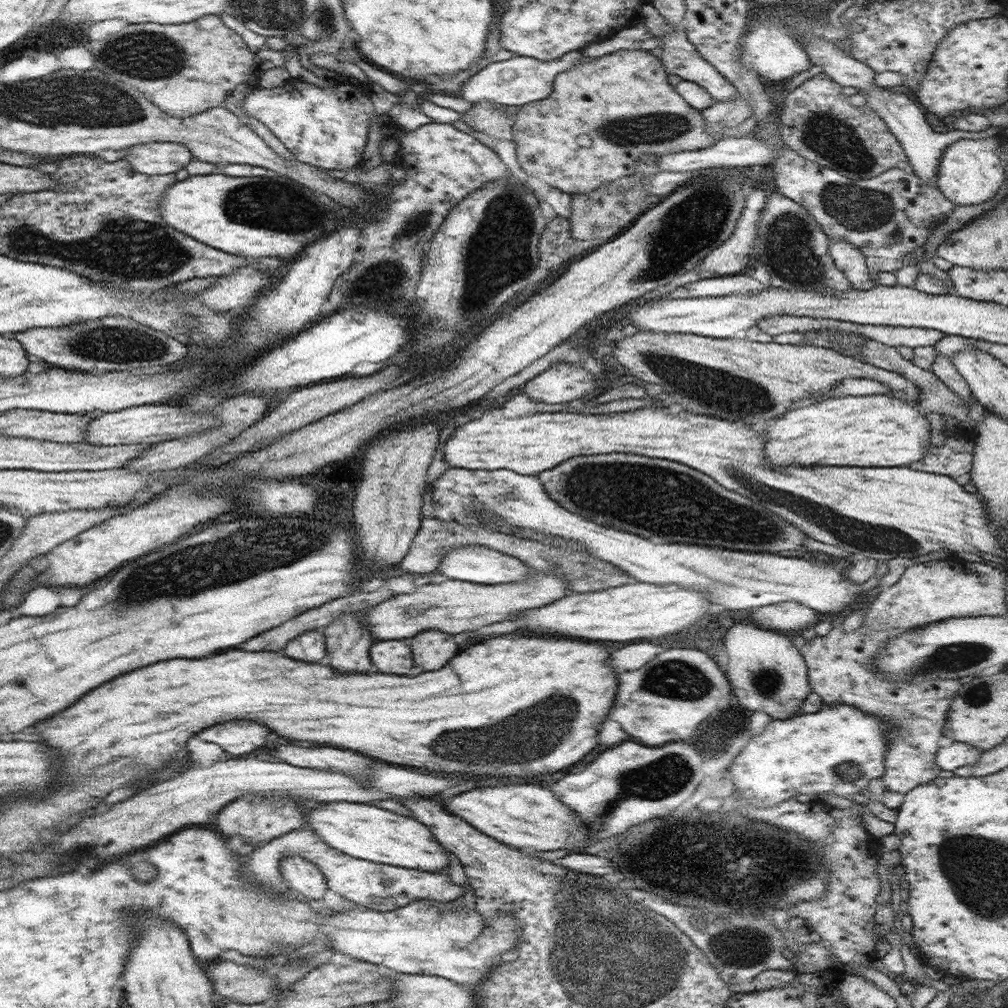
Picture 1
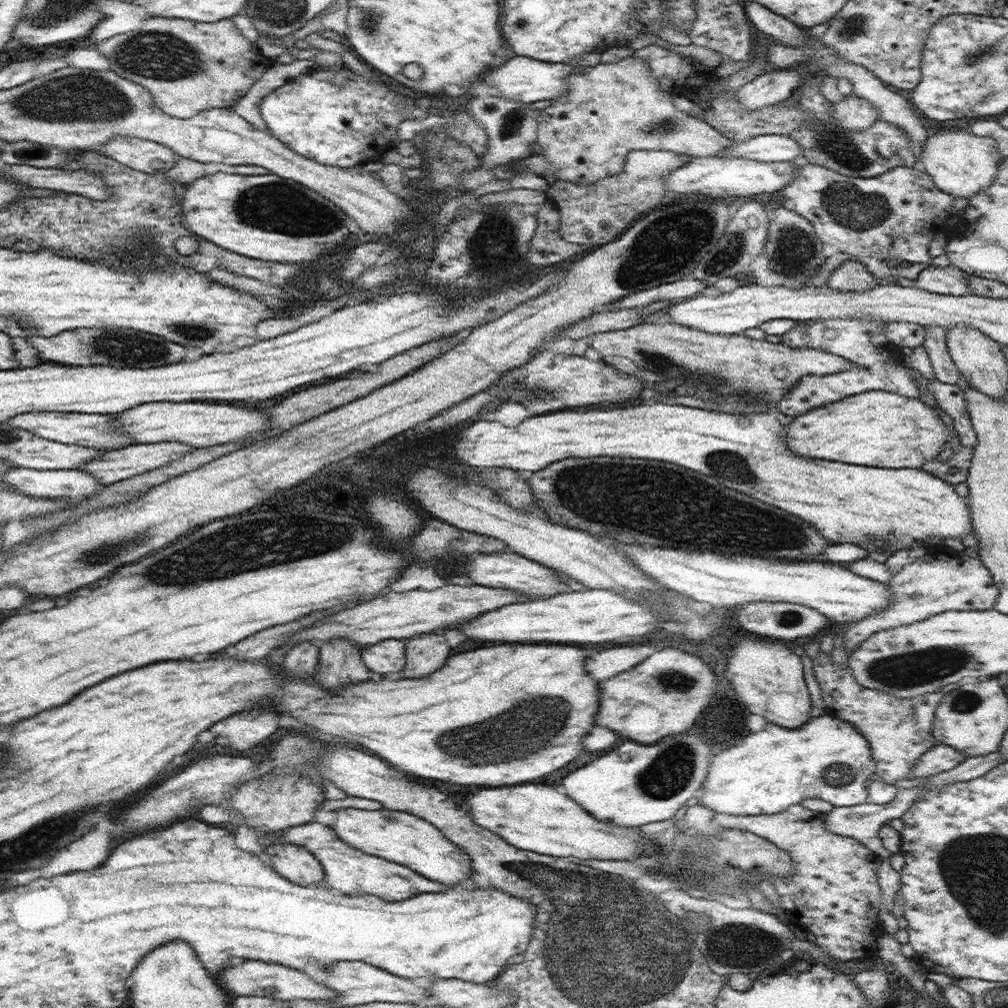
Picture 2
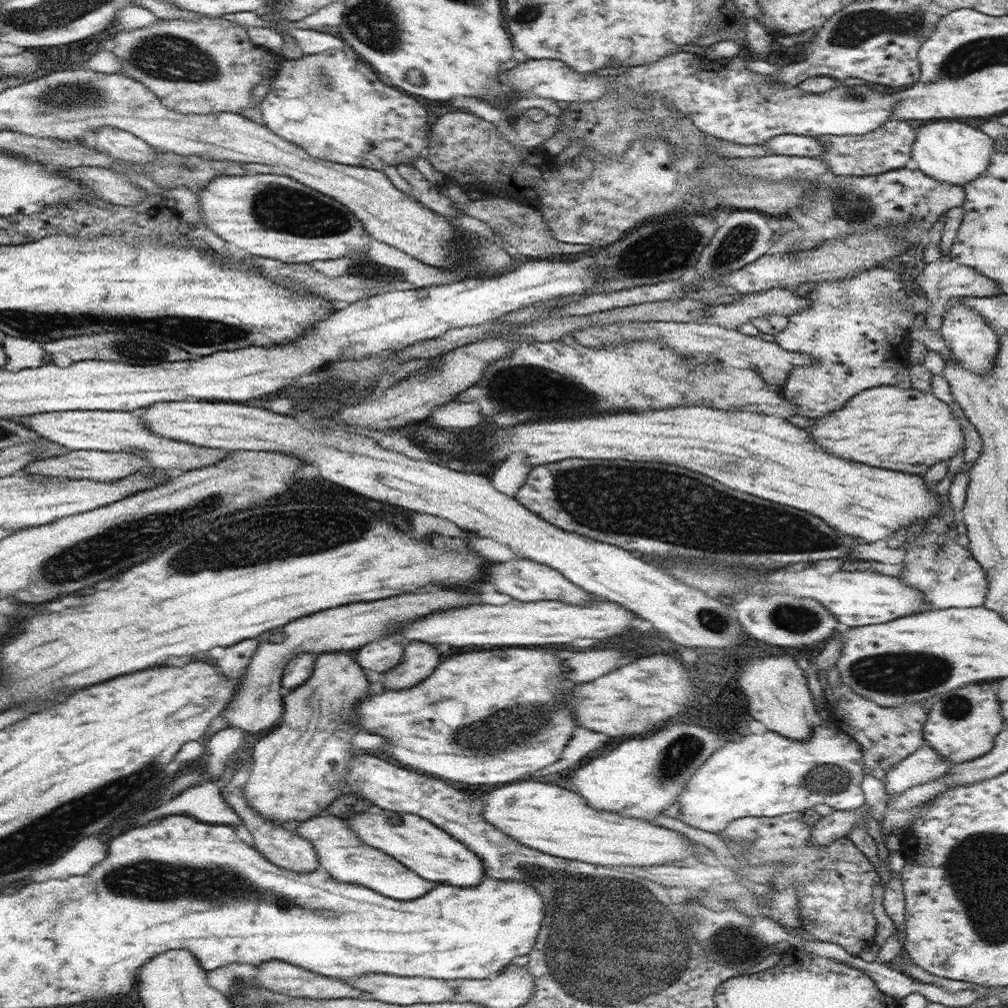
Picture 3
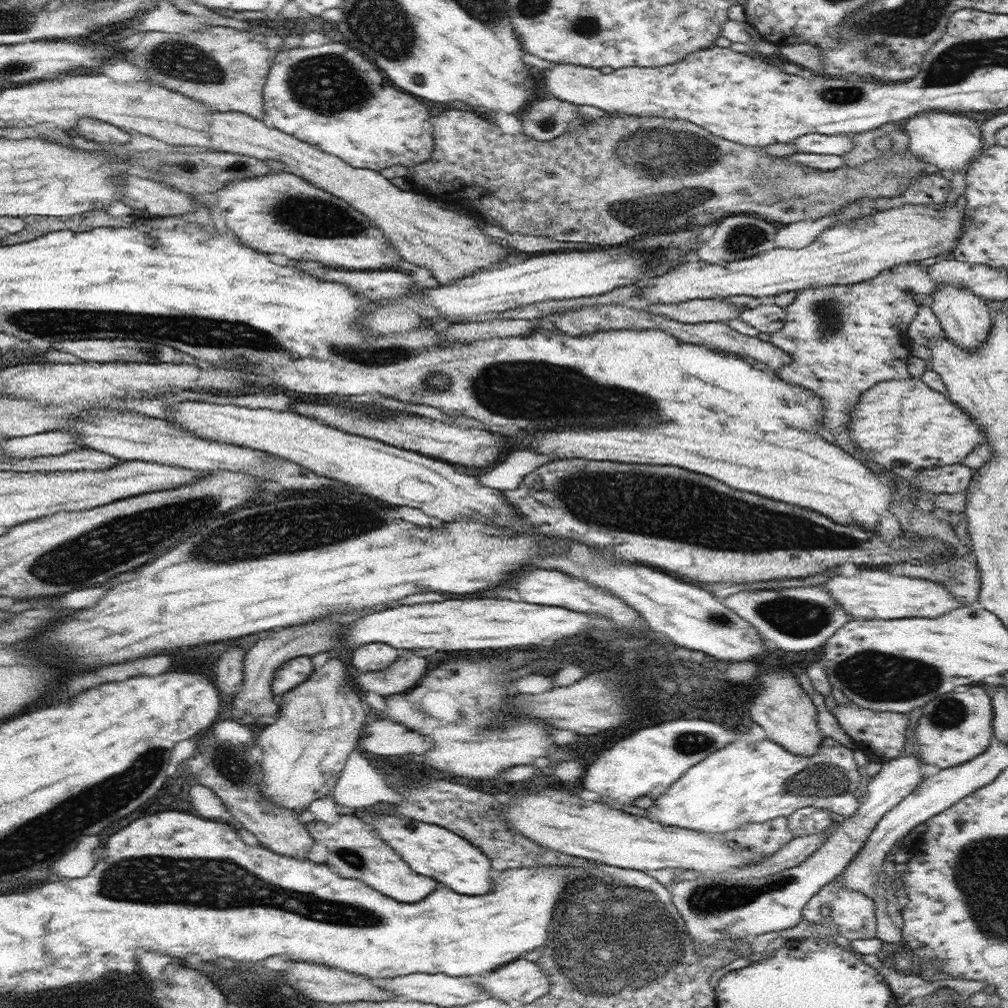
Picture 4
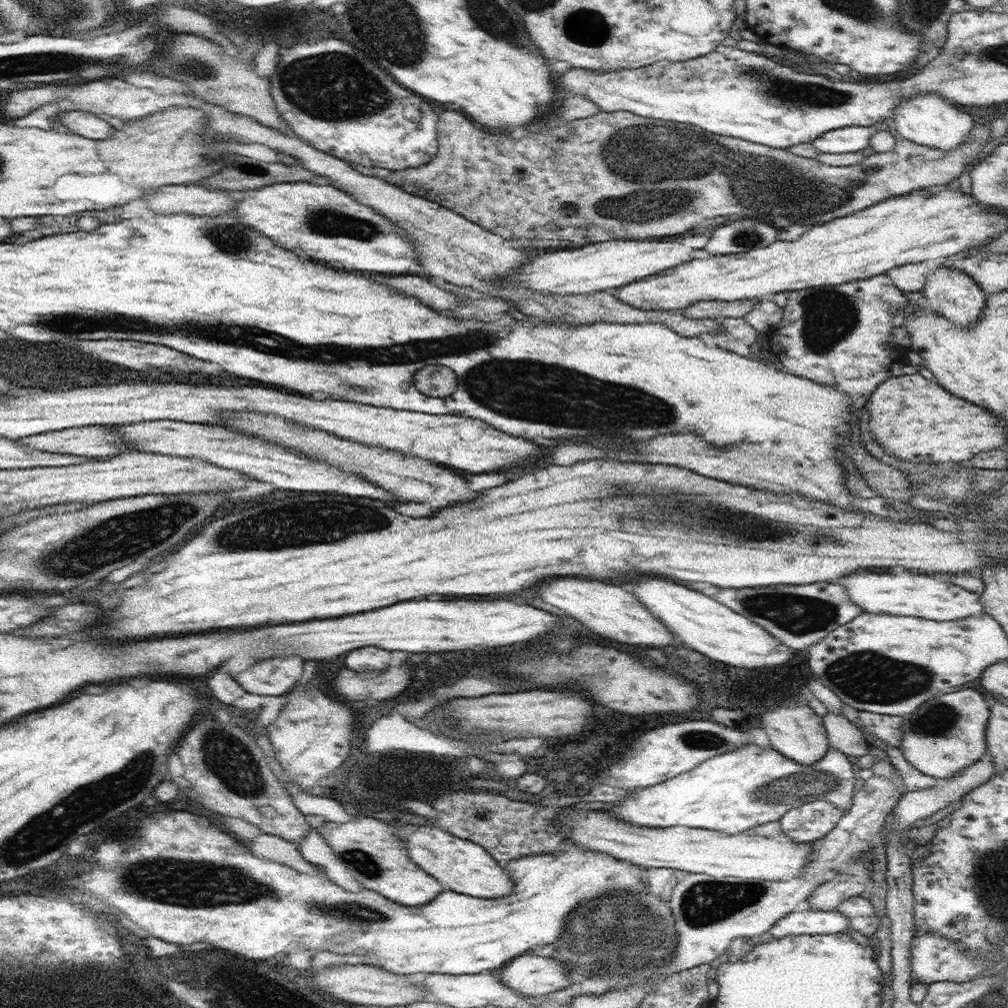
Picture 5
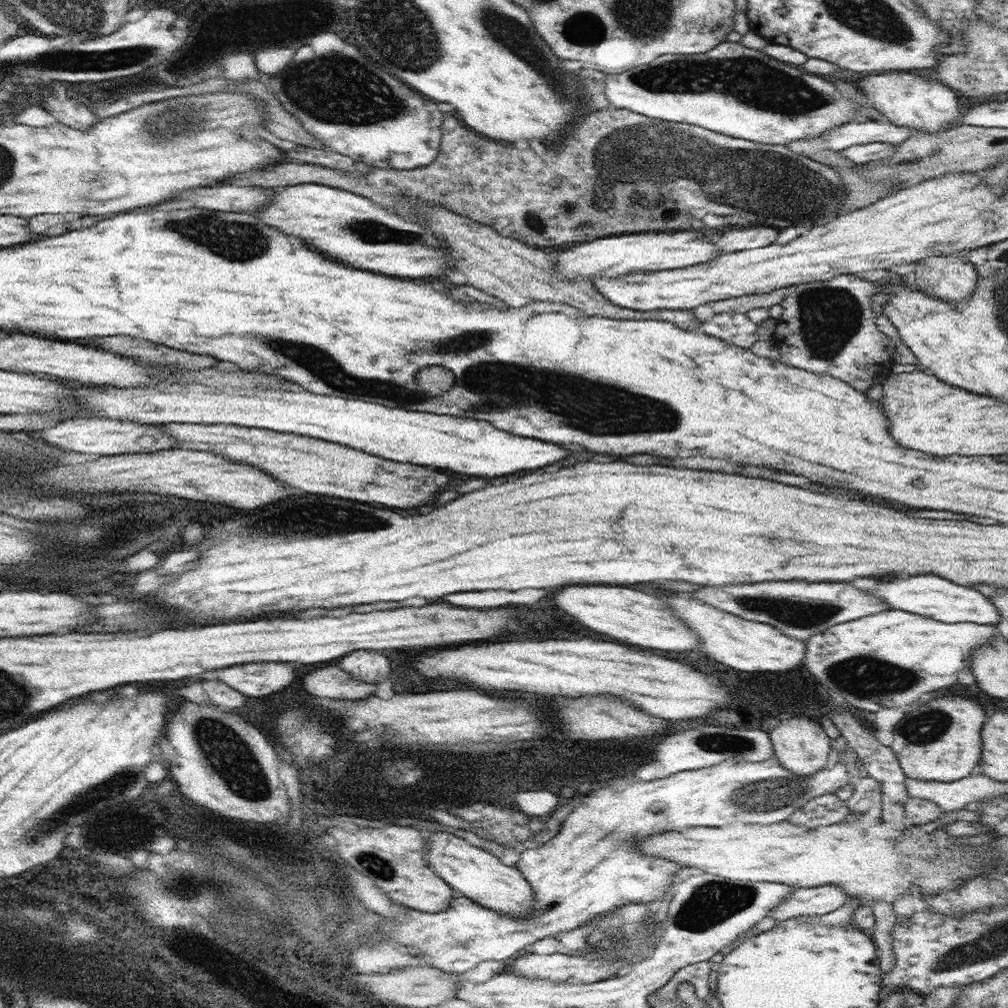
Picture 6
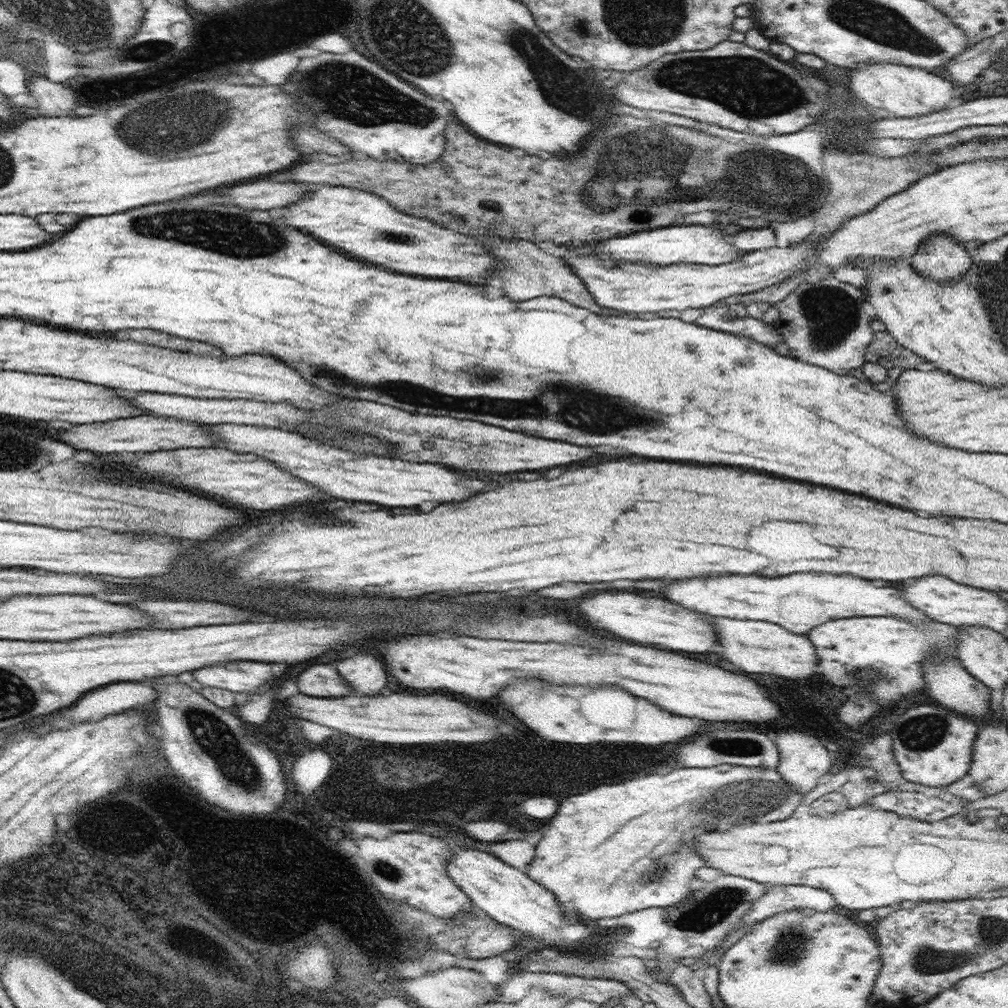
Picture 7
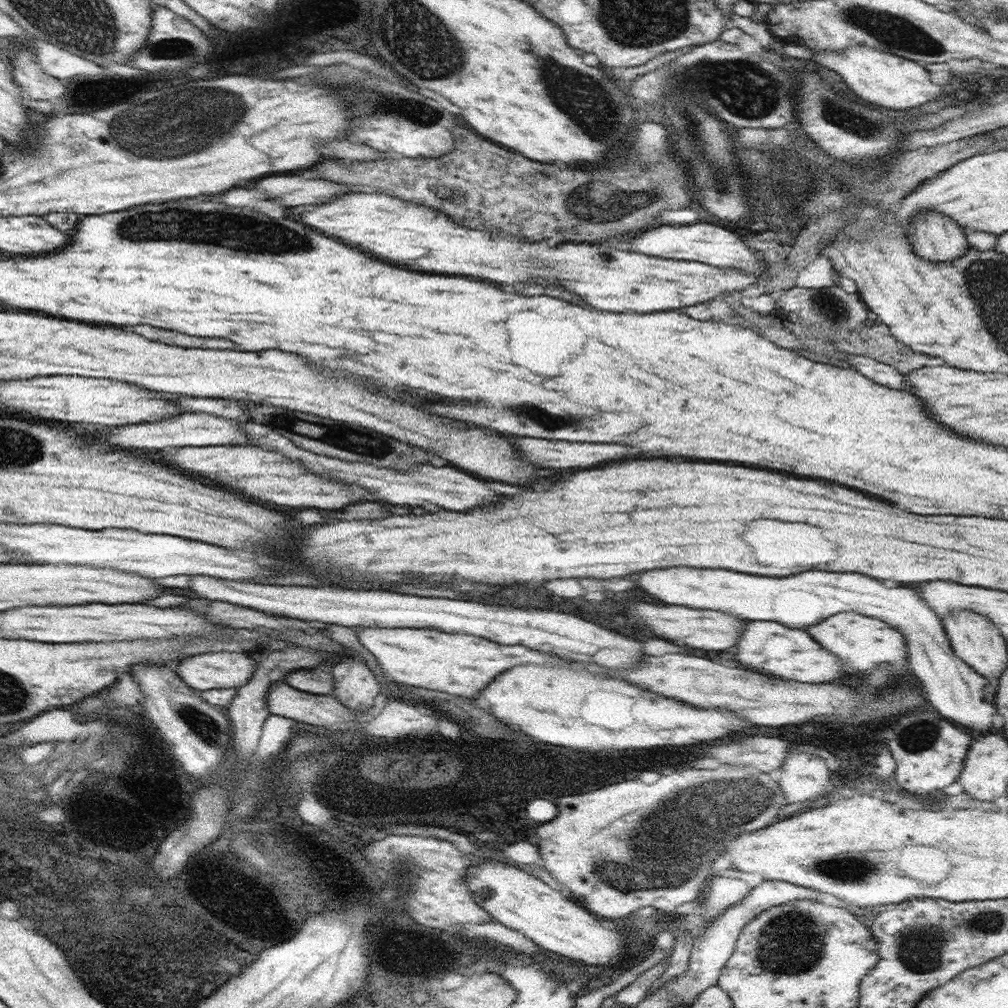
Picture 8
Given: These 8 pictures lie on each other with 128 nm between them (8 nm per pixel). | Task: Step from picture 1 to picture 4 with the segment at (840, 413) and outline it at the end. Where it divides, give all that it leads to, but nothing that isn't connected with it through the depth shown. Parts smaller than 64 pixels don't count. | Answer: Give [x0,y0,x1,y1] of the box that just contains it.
[850,360,987,484]

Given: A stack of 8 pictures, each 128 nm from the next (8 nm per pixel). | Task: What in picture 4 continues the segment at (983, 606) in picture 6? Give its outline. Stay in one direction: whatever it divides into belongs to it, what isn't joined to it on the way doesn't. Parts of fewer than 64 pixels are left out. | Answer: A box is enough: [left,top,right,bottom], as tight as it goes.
[822,570,960,620]

